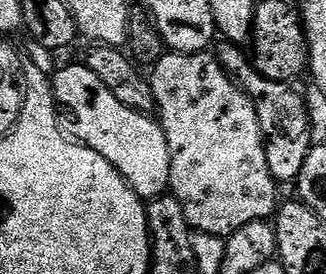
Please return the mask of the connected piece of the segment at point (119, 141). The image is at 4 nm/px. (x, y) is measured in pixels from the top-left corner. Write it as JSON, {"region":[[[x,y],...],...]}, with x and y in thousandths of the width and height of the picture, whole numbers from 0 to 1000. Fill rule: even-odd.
{"region":[[[264,234],[206,237],[172,248],[156,296],[156,328],[169,350],[178,423],[199,460],[202,482],[245,529],[267,529],[285,551],[307,558],[377,650],[396,668],[396,682],[414,708],[442,726],[497,719],[515,701],[525,668],[525,584],[518,580],[518,536],[500,489],[500,464],[485,438],[466,434],[454,416],[423,412],[417,398],[383,391],[285,259],[273,259]]]}

